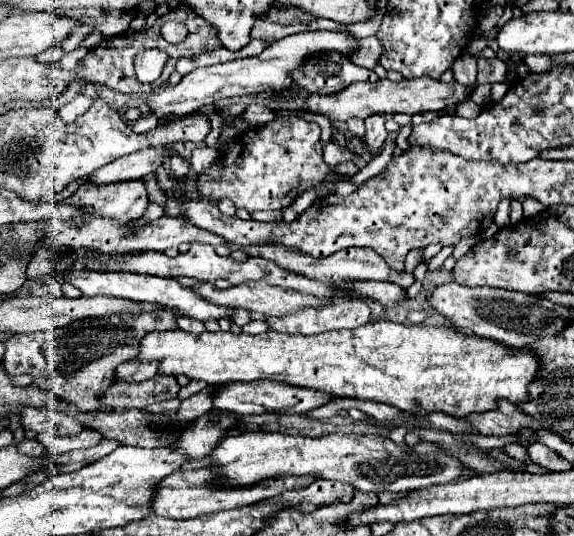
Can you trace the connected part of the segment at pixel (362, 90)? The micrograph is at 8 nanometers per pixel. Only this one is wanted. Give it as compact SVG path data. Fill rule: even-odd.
M420 77L420 79L404 79L404 81L390 81L390 79L382 79L376 83L354 83L348 85L346 89L332 93L332 95L318 95L312 93L306 99L306 109L304 113L316 113L316 115L324 115L330 121L348 121L350 117L358 117L358 119L366 119L374 113L408 113L408 115L416 115L416 113L424 113L424 111L444 111L448 107L452 107L458 101L464 101L470 95L468 87L460 85L460 83L442 83L430 77Z

